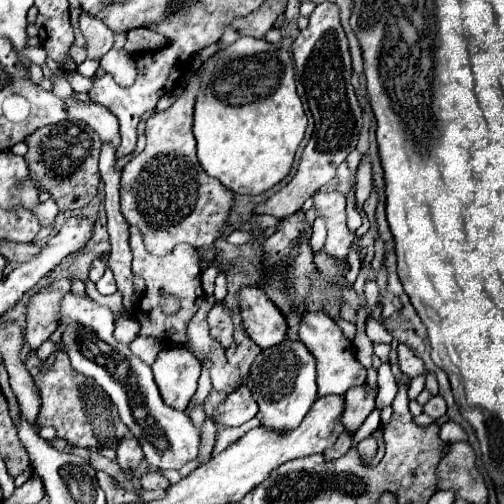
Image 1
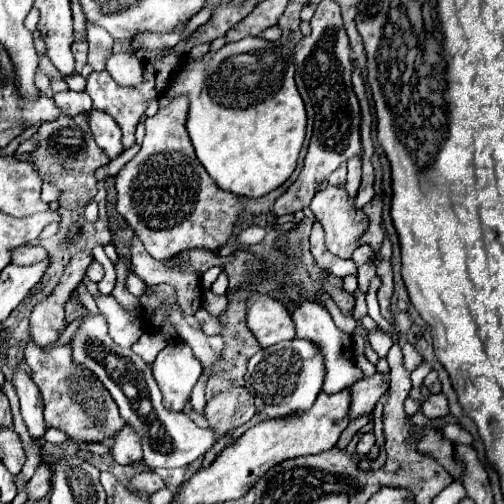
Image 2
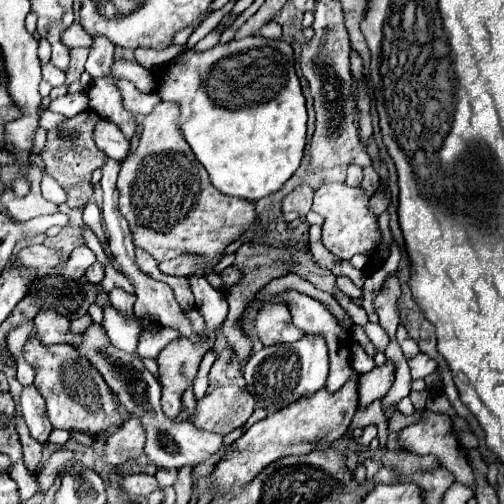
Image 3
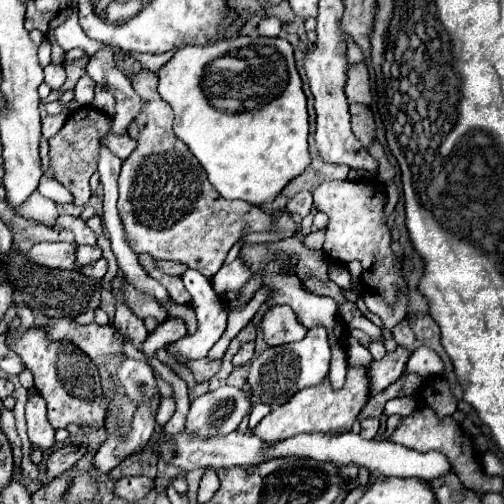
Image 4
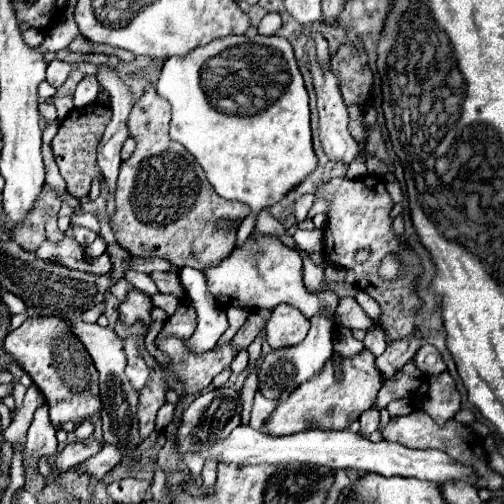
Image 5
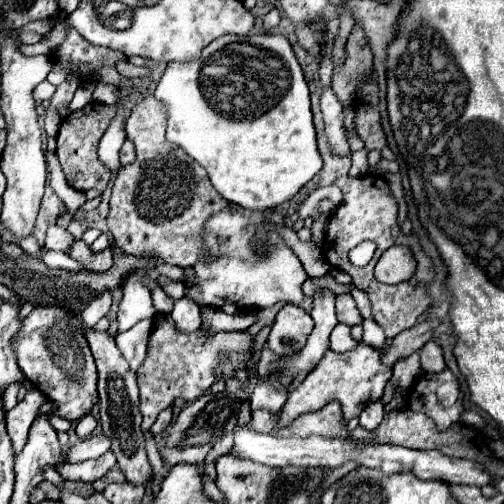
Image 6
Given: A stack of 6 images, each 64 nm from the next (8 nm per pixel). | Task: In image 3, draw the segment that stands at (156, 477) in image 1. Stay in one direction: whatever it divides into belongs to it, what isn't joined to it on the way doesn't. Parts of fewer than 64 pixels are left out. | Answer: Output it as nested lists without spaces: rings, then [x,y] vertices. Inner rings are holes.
[[[130,474],[124,478],[122,488],[124,488],[124,492],[128,492],[130,498],[148,496],[150,492],[158,490],[158,480],[156,480],[156,476],[148,476],[148,474]]]

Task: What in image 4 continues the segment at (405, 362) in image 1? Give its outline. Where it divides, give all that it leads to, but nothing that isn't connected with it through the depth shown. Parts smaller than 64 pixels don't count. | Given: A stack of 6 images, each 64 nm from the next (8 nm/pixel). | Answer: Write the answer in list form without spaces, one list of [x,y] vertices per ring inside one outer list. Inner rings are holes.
[[[404,320],[404,322],[400,322],[400,324],[396,324],[396,326],[394,326],[394,330],[392,330],[392,334],[394,334],[394,340],[396,340],[402,348],[406,348],[408,352],[414,352],[414,350],[418,348],[416,338],[414,338],[412,330],[408,328],[408,322],[406,322],[406,320]]]

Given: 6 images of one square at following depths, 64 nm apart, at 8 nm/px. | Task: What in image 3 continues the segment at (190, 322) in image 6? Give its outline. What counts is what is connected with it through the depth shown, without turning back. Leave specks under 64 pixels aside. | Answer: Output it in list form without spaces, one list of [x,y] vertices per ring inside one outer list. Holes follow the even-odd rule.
[[[160,326],[158,330],[144,330],[140,334],[140,342],[138,342],[138,348],[136,348],[136,354],[140,358],[156,358],[158,352],[170,344],[172,340],[178,338],[178,332],[172,330],[172,328],[164,328]]]

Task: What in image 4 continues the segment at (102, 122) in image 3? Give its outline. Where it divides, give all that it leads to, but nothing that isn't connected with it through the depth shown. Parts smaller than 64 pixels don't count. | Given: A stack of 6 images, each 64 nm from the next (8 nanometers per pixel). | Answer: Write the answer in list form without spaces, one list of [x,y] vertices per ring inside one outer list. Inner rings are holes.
[[[112,132],[104,134],[100,138],[100,144],[106,146],[112,154],[116,154],[120,160],[126,160],[130,156],[130,152],[134,150],[134,146],[136,146],[136,142],[128,134],[120,136],[120,134],[112,134]]]

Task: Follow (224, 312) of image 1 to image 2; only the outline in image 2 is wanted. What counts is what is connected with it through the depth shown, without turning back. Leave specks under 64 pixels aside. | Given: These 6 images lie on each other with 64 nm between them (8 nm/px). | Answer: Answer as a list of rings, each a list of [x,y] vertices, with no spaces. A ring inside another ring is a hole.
[[[200,308],[200,310],[196,312],[196,316],[198,316],[204,332],[208,332],[208,334],[222,334],[224,322],[220,320],[220,316],[212,316],[212,314],[206,312],[204,308]]]

